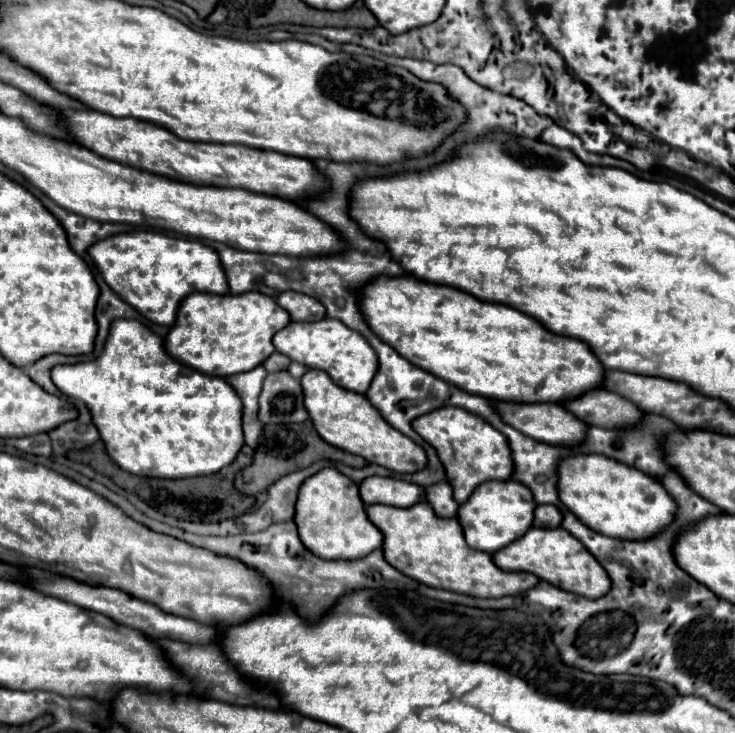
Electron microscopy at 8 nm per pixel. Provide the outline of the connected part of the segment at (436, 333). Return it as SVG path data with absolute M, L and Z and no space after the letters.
M386 276L386 280L374 280L374 284L366 288L362 308L366 308L366 322L370 328L374 328L374 332L378 332L386 344L398 348L402 358L410 360L418 368L426 368L426 372L454 384L456 388L462 388L464 392L502 402L566 404L568 400L580 398L594 388L602 388L606 368L588 348L588 344L576 338L552 334L532 316L506 304L484 302L450 286L422 282L416 276Z

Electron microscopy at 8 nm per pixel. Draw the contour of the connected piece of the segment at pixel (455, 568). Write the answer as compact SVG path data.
M428 502L416 504L414 508L394 508L384 504L374 504L366 508L368 518L384 534L384 558L402 574L434 588L460 592L478 598L502 598L514 596L534 588L540 578L530 572L506 572L500 570L492 554L472 550L466 540L462 526L456 518L440 518Z

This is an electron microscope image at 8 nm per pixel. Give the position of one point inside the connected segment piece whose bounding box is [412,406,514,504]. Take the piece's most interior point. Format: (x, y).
(472, 452)

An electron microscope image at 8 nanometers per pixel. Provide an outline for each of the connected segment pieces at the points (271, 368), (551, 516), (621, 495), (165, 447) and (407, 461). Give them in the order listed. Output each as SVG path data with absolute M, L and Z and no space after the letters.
M274 352L274 356L270 356L262 366L268 370L268 372L278 372L278 370L286 370L290 364L290 358L280 354L280 352Z
M538 506L534 510L536 528L558 528L562 522L562 512L558 506Z
M600 454L566 458L558 470L558 490L560 502L572 510L582 524L618 540L650 540L670 526L678 512L676 500L658 478Z
M114 320L102 356L92 362L56 366L52 370L52 382L62 394L88 404L92 420L106 442L108 456L130 474L148 478L214 474L232 464L244 446L242 400L238 400L234 388L230 388L224 378L206 376L194 368L182 366L166 352L164 340L138 320Z
M308 370L300 378L300 382L304 388L304 400L314 422L314 428L328 444L358 454L368 462L380 464L402 474L412 474L426 468L428 458L424 448L418 446L408 436L404 436L402 432L398 432L396 428L392 428L364 394L338 388L338 384L334 384L330 376L322 370Z

